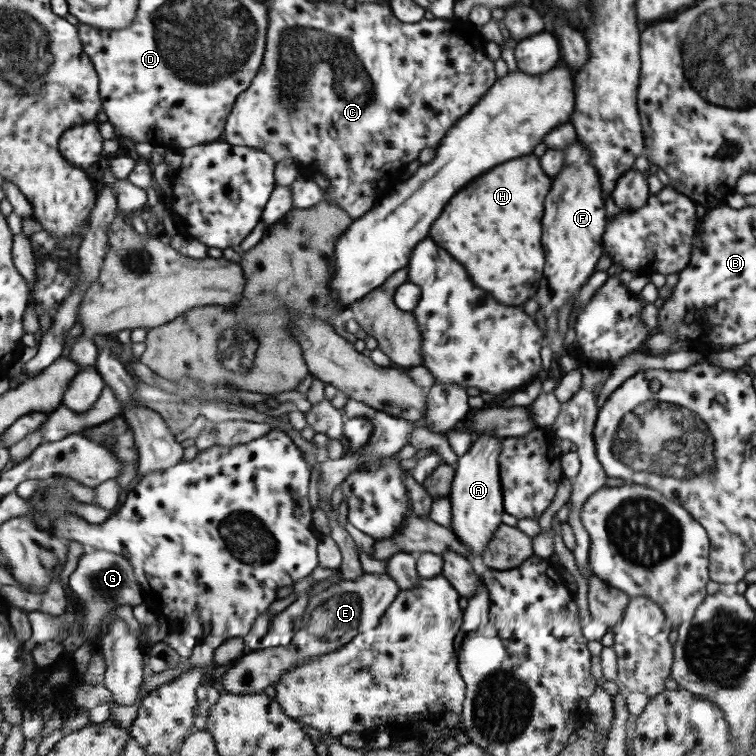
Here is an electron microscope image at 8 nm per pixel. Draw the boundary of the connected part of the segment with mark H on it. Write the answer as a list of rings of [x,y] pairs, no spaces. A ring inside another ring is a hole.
[[[531,154],[525,158],[517,158],[513,162],[505,162],[501,166],[495,166],[475,182],[471,182],[449,206],[445,208],[445,214],[436,220],[430,233],[430,237],[447,249],[465,268],[469,268],[469,274],[473,274],[473,280],[483,290],[491,292],[497,301],[509,306],[519,306],[527,302],[529,298],[536,298],[539,284],[544,279],[545,250],[543,250],[543,214],[545,214],[545,198],[551,190],[553,178],[545,174],[541,160]]]

